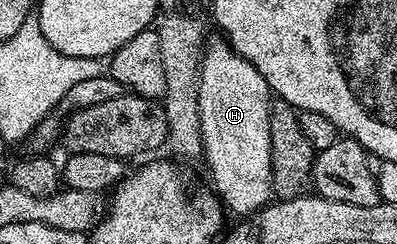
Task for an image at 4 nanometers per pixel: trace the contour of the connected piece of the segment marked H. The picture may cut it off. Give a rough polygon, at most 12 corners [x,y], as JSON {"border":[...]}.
{"border":[[223,38],[196,80],[203,162],[236,217],[273,198],[268,82]]}

